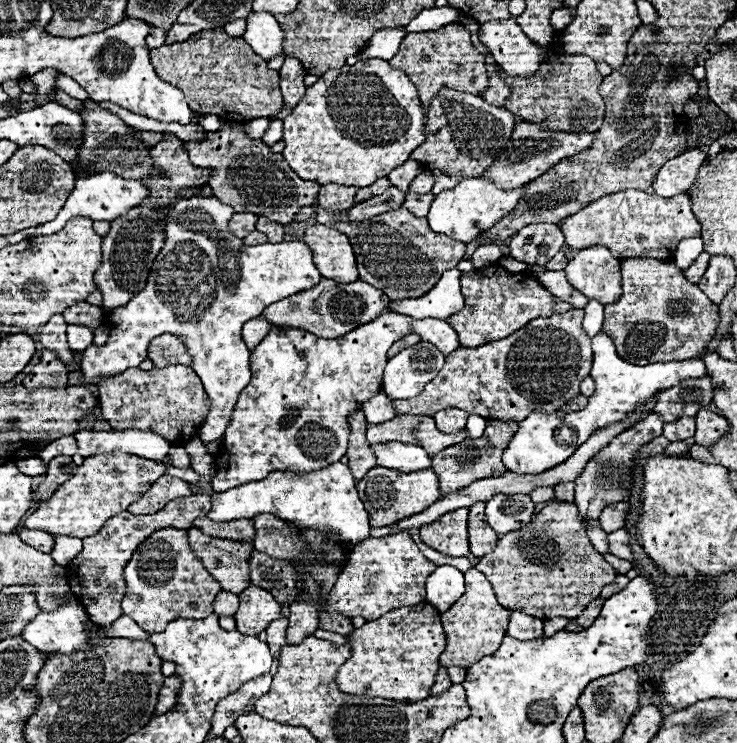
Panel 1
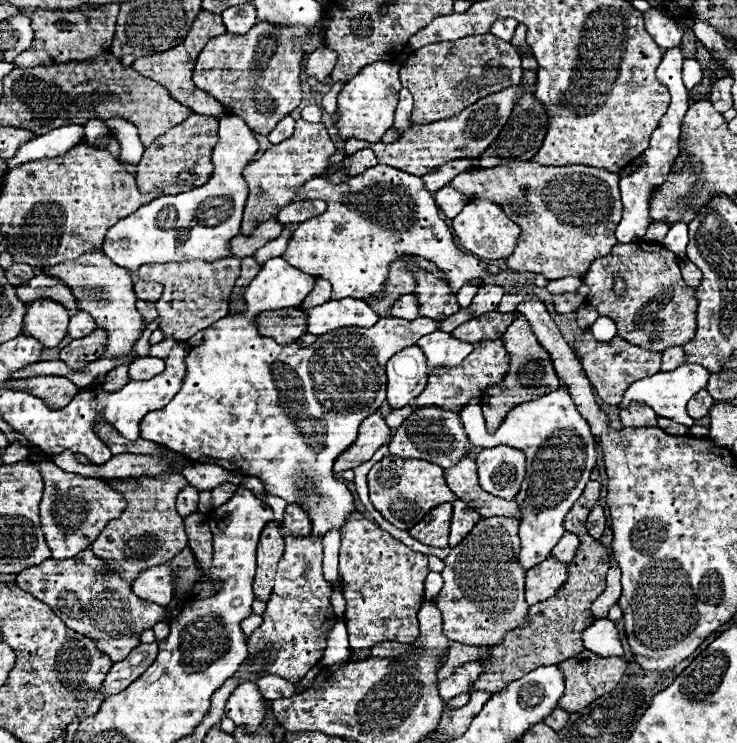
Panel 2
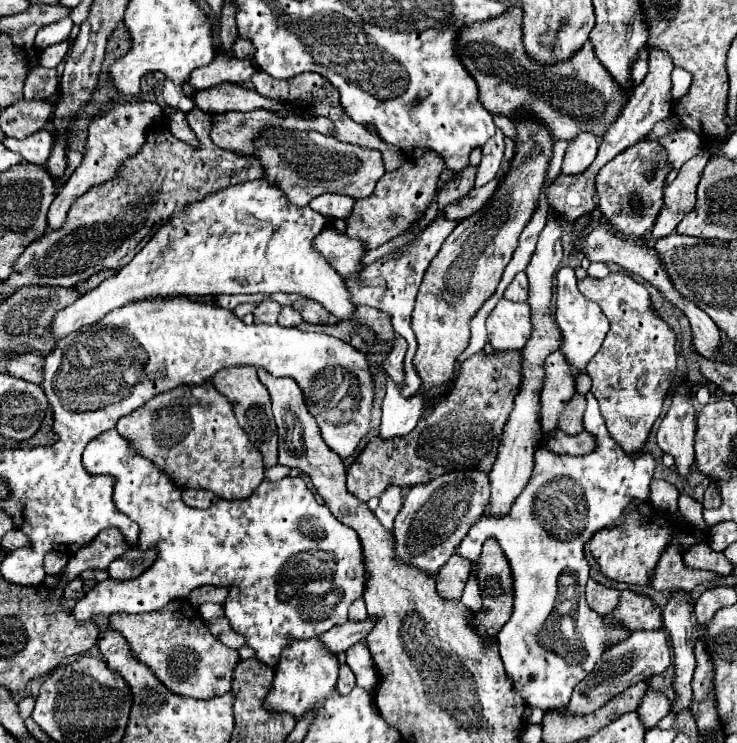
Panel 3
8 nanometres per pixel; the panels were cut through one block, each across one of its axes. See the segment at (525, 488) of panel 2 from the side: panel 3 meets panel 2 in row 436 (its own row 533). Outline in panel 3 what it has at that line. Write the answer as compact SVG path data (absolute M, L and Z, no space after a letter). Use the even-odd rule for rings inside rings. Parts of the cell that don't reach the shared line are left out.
M591 392L585 397L584 430L596 440L592 454L558 456L538 448L532 478L510 514L506 518L482 516L458 546L460 556L472 564L481 554L482 540L496 538L504 550L514 578L514 610L498 634L498 648L512 688L520 692L528 706L542 710L557 709L569 702L576 684L592 672L606 650L606 628L610 628L610 644L628 636L622 626L604 624L602 616L586 604L584 588L590 564L584 558L584 544L600 528L614 526L634 498L648 502L656 466L650 454L634 458L612 444L598 401Z

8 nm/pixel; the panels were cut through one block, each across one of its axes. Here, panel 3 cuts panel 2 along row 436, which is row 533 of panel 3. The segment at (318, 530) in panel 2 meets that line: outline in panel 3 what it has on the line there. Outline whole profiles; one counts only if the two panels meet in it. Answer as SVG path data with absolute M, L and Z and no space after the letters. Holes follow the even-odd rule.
M108 430L104 432L102 436L94 438L86 450L84 450L84 456L82 456L82 462L84 462L84 468L92 474L112 474L116 478L116 488L114 488L114 504L120 512L124 512L128 518L132 518L138 526L140 526L140 540L138 540L138 548L158 548L158 560L142 574L138 576L136 580L104 580L104 582L98 582L82 600L78 600L76 608L72 614L76 614L76 620L84 622L84 620L94 620L96 616L112 616L112 614L140 614L140 612L156 612L160 608L164 608L170 600L178 600L178 598L186 598L194 588L200 588L200 586L224 586L228 588L228 598L226 598L226 604L224 604L224 614L226 618L230 620L230 626L234 632L242 634L244 640L246 640L246 646L254 648L256 652L256 658L274 668L274 662L278 662L280 658L280 652L282 648L288 644L288 638L314 638L334 626L340 626L348 620L348 608L354 600L362 598L364 594L364 556L362 556L362 546L360 546L360 540L356 536L356 532L352 532L352 528L340 524L332 512L326 508L326 504L318 504L314 494L306 488L304 480L300 476L296 478L282 478L278 482L268 482L268 480L262 480L262 484L252 492L250 498L244 498L244 500L218 500L214 502L208 510L196 510L196 508L190 508L182 502L180 498L180 488L174 486L174 482L160 470L156 468L156 464L152 464L150 460L146 460L144 456L136 456L136 452L130 448L130 444L126 440L120 438L120 434L116 430Z

